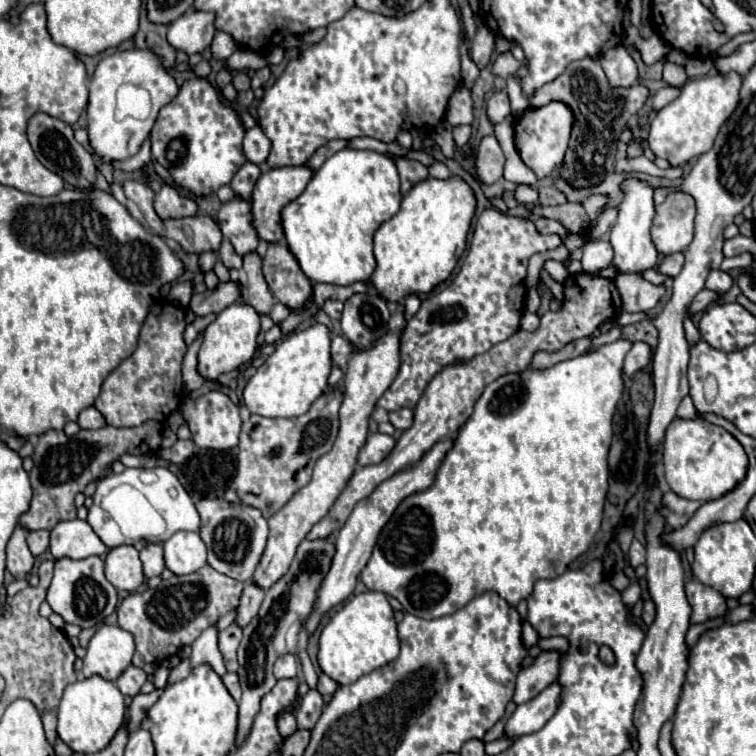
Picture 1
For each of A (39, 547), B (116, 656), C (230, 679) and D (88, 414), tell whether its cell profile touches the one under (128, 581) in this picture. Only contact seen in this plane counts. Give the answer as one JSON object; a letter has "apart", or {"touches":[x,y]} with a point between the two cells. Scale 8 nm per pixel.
{"A":"apart","B":"apart","C":"apart","D":"apart"}

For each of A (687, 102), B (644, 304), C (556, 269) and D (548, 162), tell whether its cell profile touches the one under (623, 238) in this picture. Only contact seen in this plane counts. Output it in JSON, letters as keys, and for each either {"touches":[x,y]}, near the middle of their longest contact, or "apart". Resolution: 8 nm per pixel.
{"A":"apart","B":{"touches":[631,272]},"C":"apart","D":"apart"}

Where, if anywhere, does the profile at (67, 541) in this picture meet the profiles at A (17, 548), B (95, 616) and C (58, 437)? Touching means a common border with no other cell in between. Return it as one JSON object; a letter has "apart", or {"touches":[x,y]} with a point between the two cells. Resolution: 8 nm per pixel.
{"A":"apart","B":{"touches":[78,559]},"C":{"touches":[63,520]}}

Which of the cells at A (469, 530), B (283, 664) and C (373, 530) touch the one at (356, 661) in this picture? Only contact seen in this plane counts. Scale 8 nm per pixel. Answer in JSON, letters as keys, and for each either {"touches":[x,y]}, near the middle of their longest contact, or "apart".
{"A":{"touches":[376,590]},"B":"apart","C":{"touches":[347,598]}}

